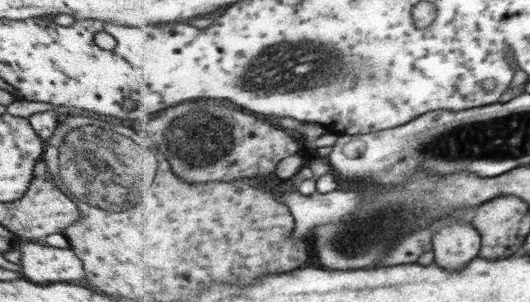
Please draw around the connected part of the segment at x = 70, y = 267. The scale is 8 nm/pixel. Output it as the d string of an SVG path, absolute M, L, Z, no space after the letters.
M19 240L17 249L21 252L21 272L29 281L44 284L44 282L82 282L85 279L83 262L70 247L54 248L40 244L38 240Z

